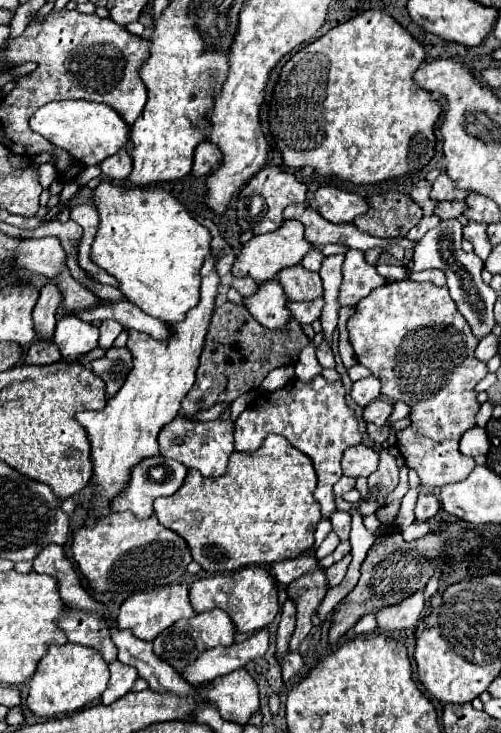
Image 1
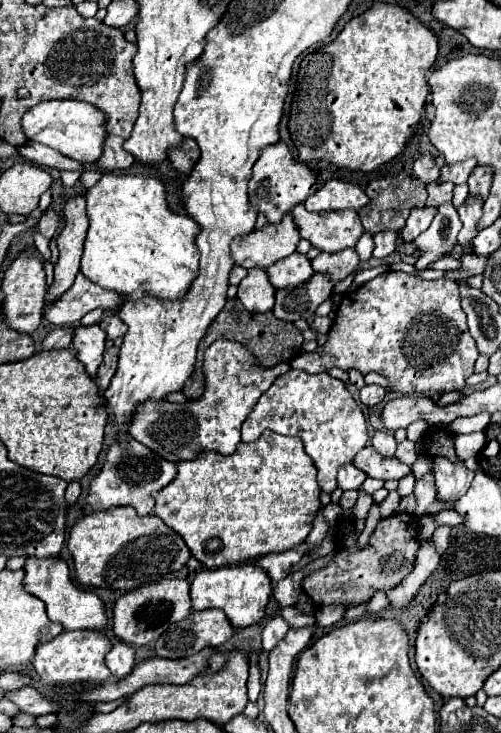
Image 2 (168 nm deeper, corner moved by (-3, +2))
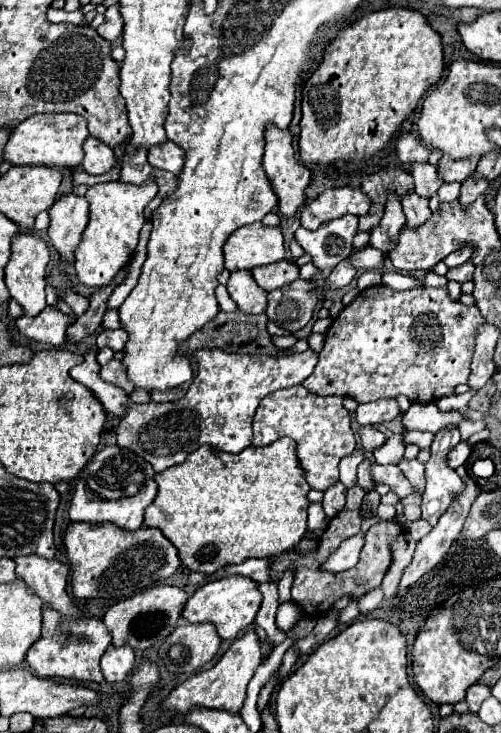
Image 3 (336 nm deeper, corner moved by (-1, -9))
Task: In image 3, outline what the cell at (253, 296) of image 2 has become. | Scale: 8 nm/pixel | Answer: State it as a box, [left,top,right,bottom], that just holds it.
[227,271,267,315]

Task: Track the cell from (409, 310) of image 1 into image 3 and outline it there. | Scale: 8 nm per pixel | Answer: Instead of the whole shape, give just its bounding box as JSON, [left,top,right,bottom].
[303,285,485,403]

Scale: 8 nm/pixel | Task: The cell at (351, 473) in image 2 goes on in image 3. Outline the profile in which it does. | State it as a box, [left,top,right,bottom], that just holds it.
[341,449,365,489]

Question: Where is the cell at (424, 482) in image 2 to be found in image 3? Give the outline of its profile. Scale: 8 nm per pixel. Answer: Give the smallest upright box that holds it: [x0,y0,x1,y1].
[399,459,425,495]

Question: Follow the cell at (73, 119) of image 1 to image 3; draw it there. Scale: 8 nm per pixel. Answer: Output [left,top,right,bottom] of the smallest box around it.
[3,113,89,167]

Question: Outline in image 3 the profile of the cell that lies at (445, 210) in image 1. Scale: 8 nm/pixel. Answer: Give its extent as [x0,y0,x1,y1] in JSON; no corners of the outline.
[411,163,443,199]

